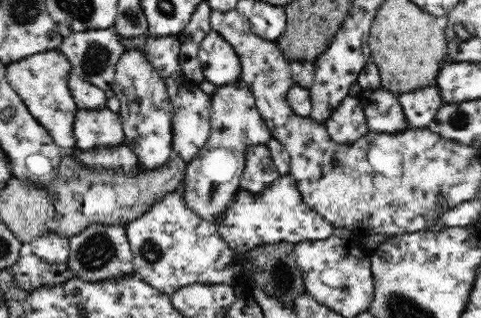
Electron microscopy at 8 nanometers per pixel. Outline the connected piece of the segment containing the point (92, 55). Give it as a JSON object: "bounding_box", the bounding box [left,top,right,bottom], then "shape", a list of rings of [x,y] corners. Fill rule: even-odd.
{"bounding_box":[59,26,126,92],"shape":[[[111,26],[105,30],[88,30],[67,35],[62,40],[59,51],[71,61],[72,72],[80,80],[95,84],[95,87],[106,92],[111,92],[117,61],[126,48],[121,42],[121,36],[116,28]]]}

